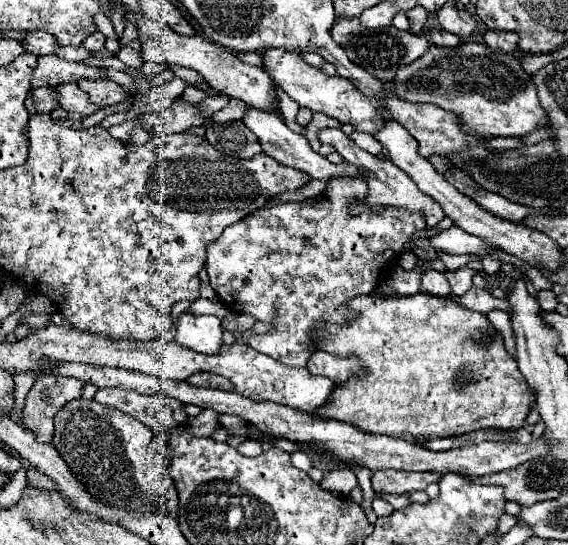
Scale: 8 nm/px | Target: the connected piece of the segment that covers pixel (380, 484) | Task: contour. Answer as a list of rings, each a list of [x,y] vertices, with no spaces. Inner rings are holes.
[[[375,471],[371,485],[379,495],[405,495],[415,489],[425,489],[429,483],[439,481],[441,473],[411,473],[411,471]]]

